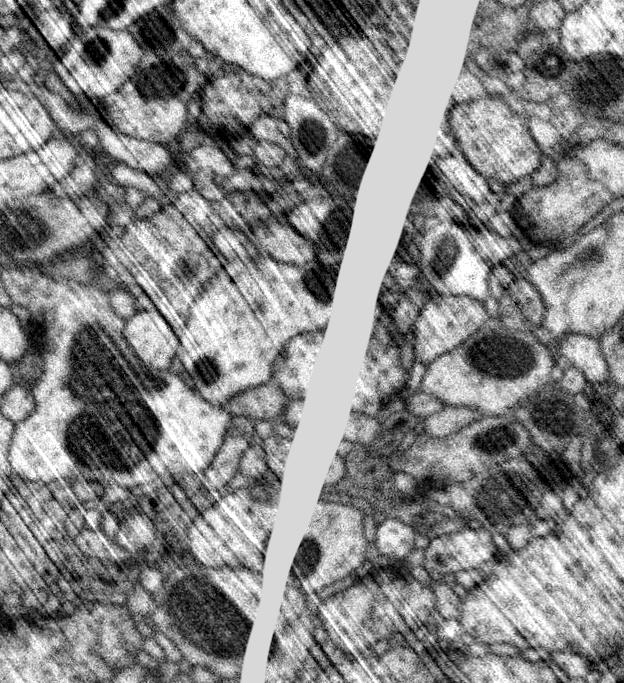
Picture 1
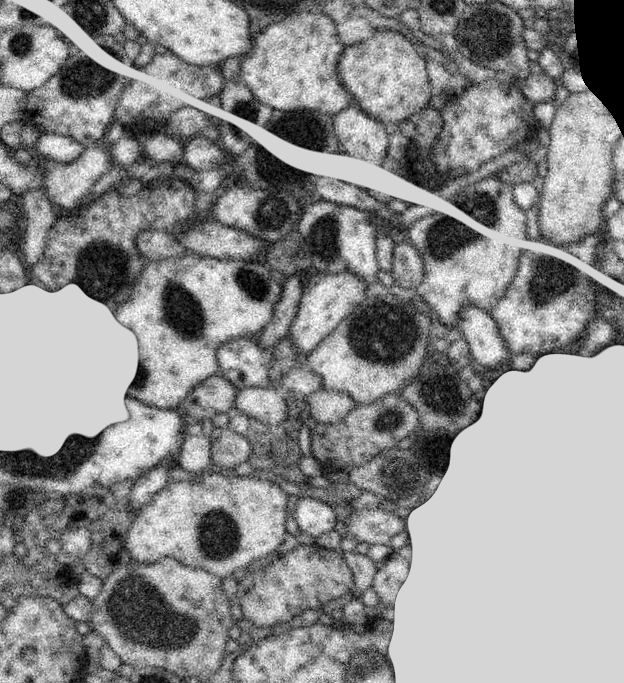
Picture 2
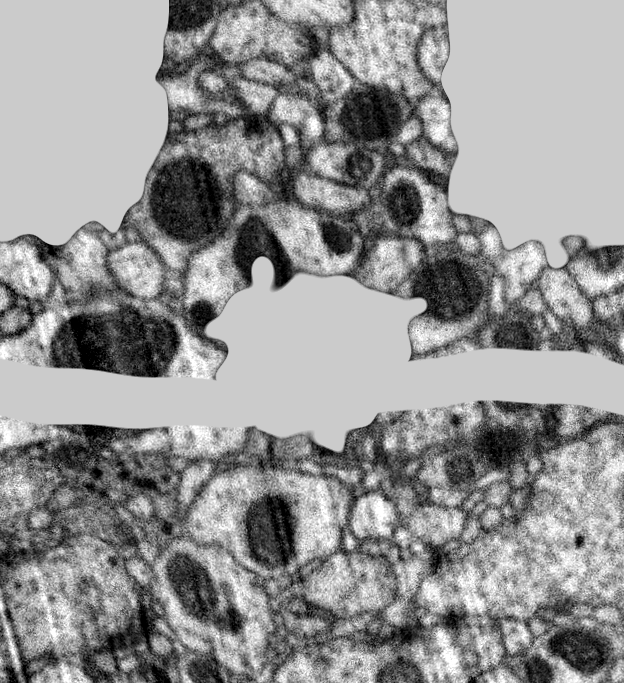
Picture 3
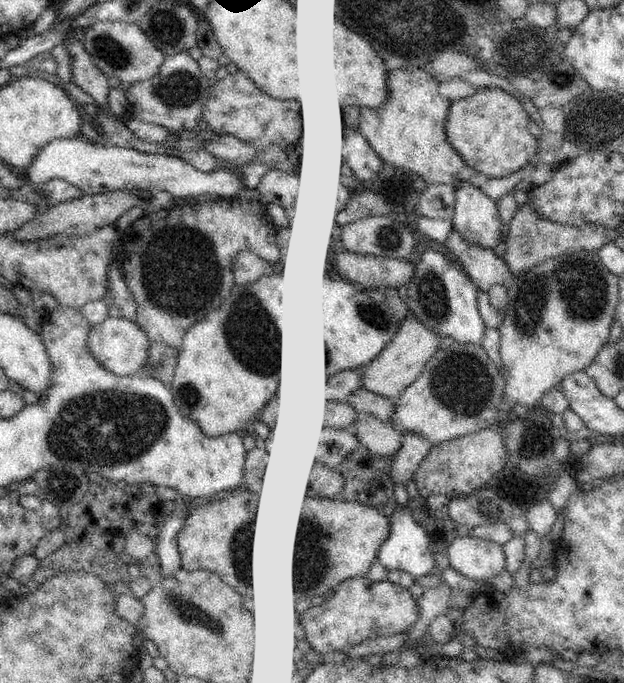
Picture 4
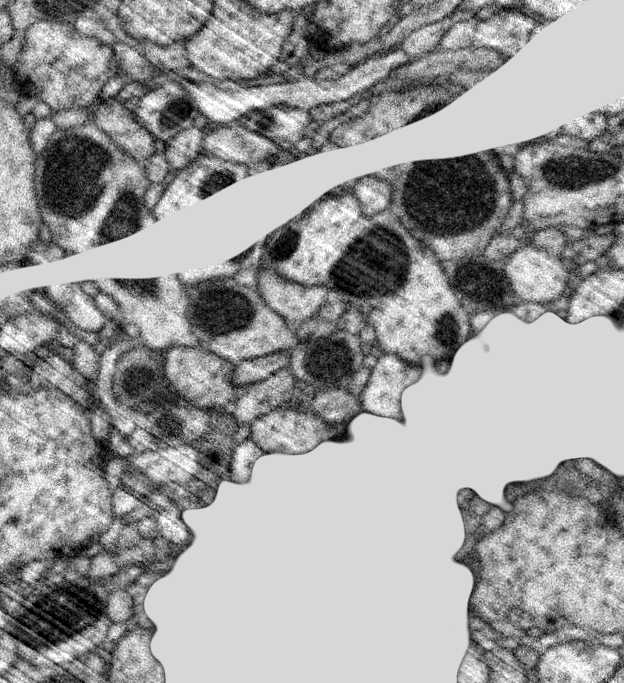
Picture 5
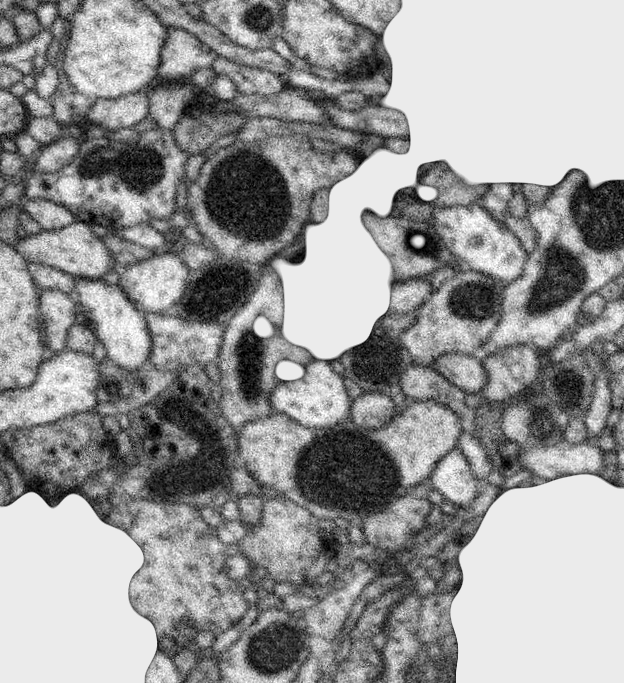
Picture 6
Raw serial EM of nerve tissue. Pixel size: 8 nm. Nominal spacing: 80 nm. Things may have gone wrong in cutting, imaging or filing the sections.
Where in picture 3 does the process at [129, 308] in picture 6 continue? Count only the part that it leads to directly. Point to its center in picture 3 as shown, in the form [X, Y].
[20, 265]

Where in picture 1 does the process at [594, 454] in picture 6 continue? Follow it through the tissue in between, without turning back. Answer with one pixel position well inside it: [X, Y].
[463, 550]

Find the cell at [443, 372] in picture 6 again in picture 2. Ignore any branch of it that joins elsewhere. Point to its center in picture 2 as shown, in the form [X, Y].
[266, 404]

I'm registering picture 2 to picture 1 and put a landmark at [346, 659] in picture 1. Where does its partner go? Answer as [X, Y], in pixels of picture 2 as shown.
[269, 639]

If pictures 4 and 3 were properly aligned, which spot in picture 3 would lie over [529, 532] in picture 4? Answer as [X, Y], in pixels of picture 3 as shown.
[501, 486]

